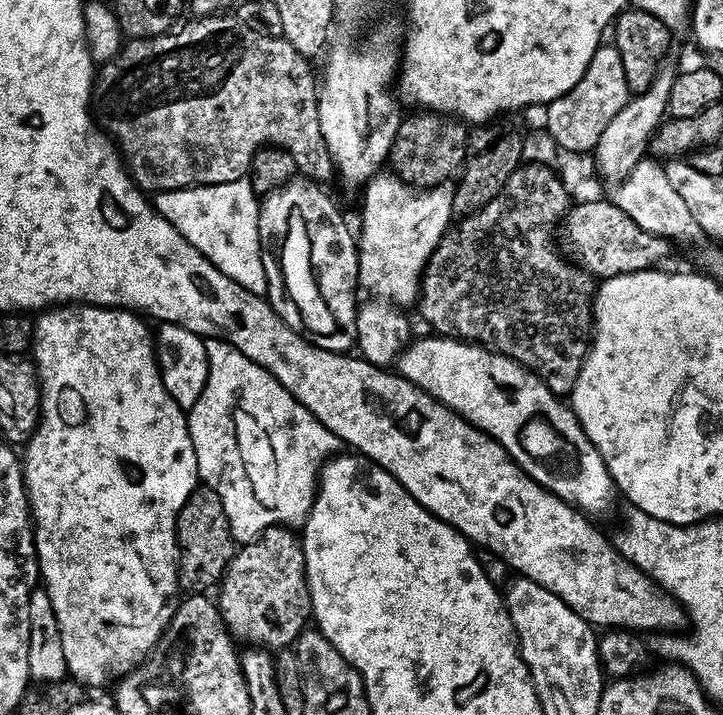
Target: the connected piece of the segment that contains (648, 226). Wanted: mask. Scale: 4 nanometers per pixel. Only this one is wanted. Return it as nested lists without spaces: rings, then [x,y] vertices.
[[[645,158],[634,166],[626,179],[614,188],[610,199],[617,204],[642,230],[650,230],[650,234],[658,234],[669,242],[676,240],[680,244],[696,244],[705,239],[705,232],[699,228],[694,215],[690,214],[685,199],[674,190],[672,183],[666,178],[665,165],[656,158]]]

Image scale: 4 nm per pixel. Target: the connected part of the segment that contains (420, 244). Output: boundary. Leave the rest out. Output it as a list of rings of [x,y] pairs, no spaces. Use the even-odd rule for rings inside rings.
[[[377,174],[368,181],[364,192],[364,217],[358,228],[358,251],[360,253],[359,283],[369,288],[373,297],[389,300],[391,304],[405,306],[415,305],[420,295],[420,282],[424,274],[424,267],[440,245],[445,232],[448,231],[454,220],[452,211],[451,183],[437,184],[434,188],[405,184],[399,175],[384,176]]]

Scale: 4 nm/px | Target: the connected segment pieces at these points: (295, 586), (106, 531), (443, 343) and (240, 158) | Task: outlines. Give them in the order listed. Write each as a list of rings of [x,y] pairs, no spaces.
[[[291,527],[268,528],[261,536],[237,547],[236,555],[224,571],[224,579],[218,585],[218,607],[224,625],[232,634],[232,639],[248,646],[259,646],[269,650],[284,650],[295,645],[301,632],[305,631],[312,615],[308,579],[304,573],[304,546],[299,535]]]
[[[83,302],[53,306],[41,311],[34,320],[30,356],[36,366],[36,378],[40,381],[40,418],[36,421],[31,438],[22,448],[24,488],[28,491],[28,506],[32,514],[40,580],[54,606],[54,618],[58,618],[68,676],[89,689],[100,688],[107,680],[115,681],[131,672],[138,663],[138,657],[128,652],[128,644],[140,644],[148,639],[151,641],[167,629],[168,621],[172,619],[173,605],[178,600],[178,596],[175,596],[175,592],[178,592],[176,519],[186,498],[190,498],[190,494],[198,487],[196,455],[188,429],[188,418],[185,409],[180,408],[174,398],[170,398],[164,380],[160,377],[154,332],[148,329],[147,323],[149,321],[143,315],[126,308],[98,308],[95,304]]]
[[[428,334],[425,340],[419,338],[413,339],[405,348],[404,353],[398,361],[399,375],[405,376],[410,382],[414,382],[423,392],[429,392],[430,395],[438,402],[442,402],[447,408],[452,408],[461,418],[467,420],[468,423],[476,428],[481,428],[487,436],[492,436],[496,441],[508,451],[508,456],[518,467],[528,475],[531,480],[538,482],[546,490],[550,490],[558,498],[562,498],[566,503],[571,504],[574,508],[579,508],[585,514],[593,514],[592,512],[604,512],[612,504],[612,496],[614,497],[614,485],[612,475],[608,472],[606,462],[602,458],[602,454],[594,446],[594,442],[590,442],[590,438],[586,438],[586,434],[582,430],[582,426],[578,422],[578,418],[574,415],[571,407],[561,397],[555,396],[545,384],[528,368],[523,368],[518,362],[514,362],[510,358],[506,358],[500,352],[491,352],[490,349],[484,348],[481,344],[469,344],[466,340],[454,340],[447,336],[439,334]]]
[[[217,14],[192,18],[189,24],[181,23],[163,36],[132,38],[125,43],[119,54],[103,61],[94,76],[94,108],[97,113],[104,112],[103,127],[112,137],[132,179],[145,193],[170,192],[173,188],[191,188],[201,184],[221,184],[245,179],[251,170],[252,159],[258,149],[265,146],[285,148],[296,159],[296,167],[305,177],[317,182],[325,182],[334,176],[332,156],[328,153],[326,138],[322,136],[320,125],[320,97],[318,95],[318,76],[312,73],[309,57],[298,54],[298,50],[283,36],[258,34],[250,30],[235,14]]]

